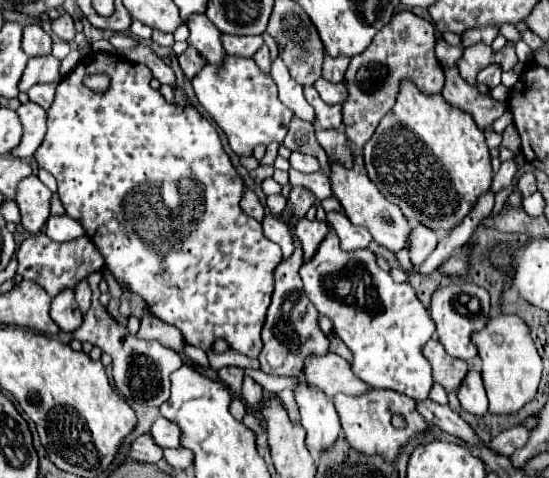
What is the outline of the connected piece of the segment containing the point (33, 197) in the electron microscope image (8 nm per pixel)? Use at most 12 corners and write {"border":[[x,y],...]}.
{"border":[[29,175],[17,187],[21,225],[39,233],[49,217],[51,191]]}

